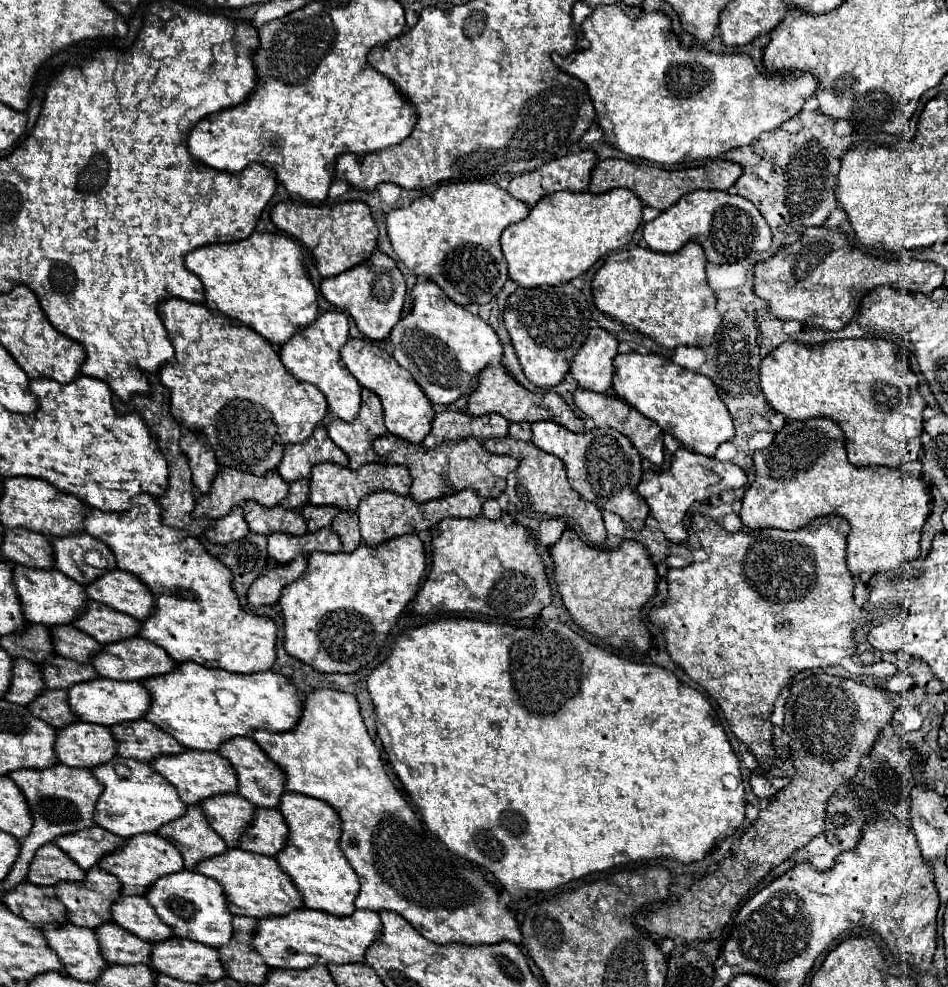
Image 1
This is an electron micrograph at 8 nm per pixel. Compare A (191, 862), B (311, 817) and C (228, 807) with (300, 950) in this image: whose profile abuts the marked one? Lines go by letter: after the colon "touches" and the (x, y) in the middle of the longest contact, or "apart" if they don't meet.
A: apart
B: touches (330, 913)
C: apart

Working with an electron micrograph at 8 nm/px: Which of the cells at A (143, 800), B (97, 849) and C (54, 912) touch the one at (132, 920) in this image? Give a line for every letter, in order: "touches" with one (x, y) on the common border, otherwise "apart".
A: apart
B: apart
C: apart

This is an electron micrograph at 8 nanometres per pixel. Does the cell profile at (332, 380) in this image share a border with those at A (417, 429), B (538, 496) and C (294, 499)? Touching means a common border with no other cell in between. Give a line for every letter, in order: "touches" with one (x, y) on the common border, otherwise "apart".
A: touches (347, 366)
B: apart
C: apart

